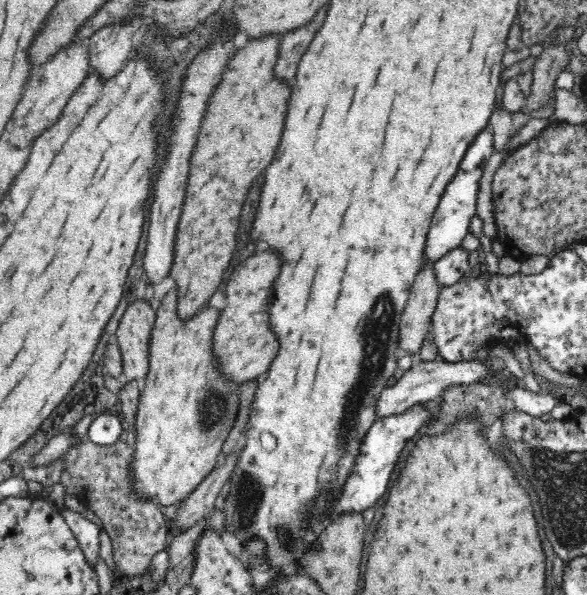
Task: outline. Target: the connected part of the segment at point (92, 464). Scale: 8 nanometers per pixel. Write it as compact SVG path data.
M118 440L115 444L96 445L94 442L76 444L63 453L65 470L61 484L66 493L78 499L102 521L102 528L113 545L116 570L122 576L143 576L156 555L166 549L168 528L164 514L151 497L143 497L133 487L131 463L135 446Z

